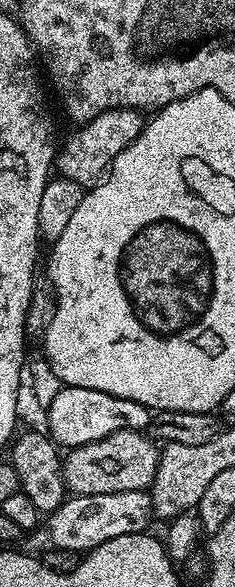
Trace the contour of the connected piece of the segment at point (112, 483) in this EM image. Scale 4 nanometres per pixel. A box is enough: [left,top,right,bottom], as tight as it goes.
[62,429,159,495]

